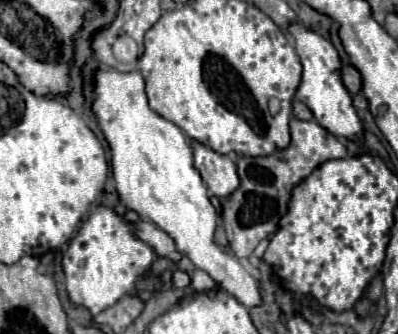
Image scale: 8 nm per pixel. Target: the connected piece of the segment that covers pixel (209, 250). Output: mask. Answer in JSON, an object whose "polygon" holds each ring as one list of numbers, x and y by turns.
{"polygon":[[97,71,97,99,93,111,111,147,111,167,117,193,127,209,159,225,197,269,207,271,217,283,247,309,261,305,261,289,249,271,213,241,217,213,211,195,193,165,193,149,183,131,159,117,147,103,145,81,139,71]]}

